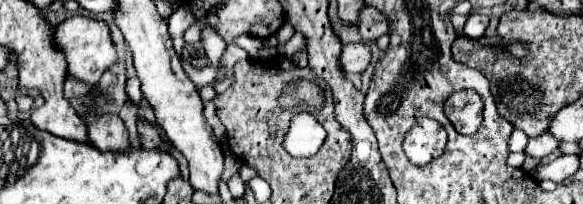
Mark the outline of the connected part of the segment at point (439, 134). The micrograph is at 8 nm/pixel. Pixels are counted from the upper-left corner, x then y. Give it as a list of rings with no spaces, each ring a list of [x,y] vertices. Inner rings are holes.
[[[420,118],[404,138],[404,152],[416,166],[430,164],[444,154],[448,142],[446,130],[432,118]]]

